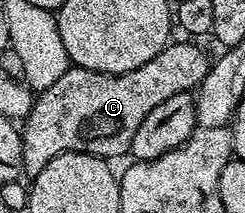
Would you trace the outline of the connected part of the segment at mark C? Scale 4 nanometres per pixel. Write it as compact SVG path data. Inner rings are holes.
M180 39L175 43L169 43L158 55L154 55L154 59L150 59L150 63L142 63L142 67L138 67L134 71L126 71L125 73L99 73L98 71L90 71L89 69L78 69L69 67L56 82L50 83L44 90L38 93L38 96L32 102L32 110L28 116L23 118L22 128L20 129L20 139L22 141L22 159L24 165L23 176L31 179L42 171L42 167L46 167L46 163L50 163L50 159L54 159L63 153L89 153L95 157L105 159L113 159L112 157L120 157L123 153L127 154L132 148L132 140L134 139L134 131L138 131L138 126L142 124L142 119L146 119L146 115L150 115L150 111L154 111L154 107L158 107L158 103L164 102L165 99L170 99L170 95L178 95L179 93L192 93L200 84L202 79L206 79L208 74L208 66L210 57L207 57L202 50L199 49L199 44L193 43L188 39Z

